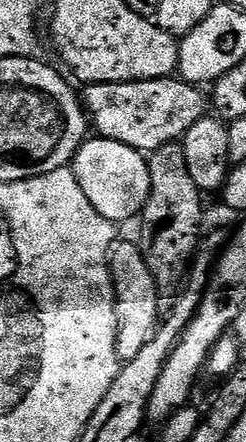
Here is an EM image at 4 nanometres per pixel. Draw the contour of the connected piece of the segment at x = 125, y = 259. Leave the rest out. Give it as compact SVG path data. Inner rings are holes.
M116 239L109 249L109 263L111 265L111 284L115 287L115 309L117 310L115 349L120 361L126 362L137 355L137 350L141 350L141 346L145 346L145 342L150 340L151 333L155 331L157 317L160 315L161 297L153 282L153 274L149 274L149 266L145 266L145 258L134 239Z

